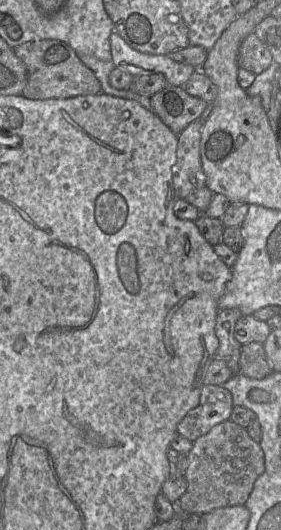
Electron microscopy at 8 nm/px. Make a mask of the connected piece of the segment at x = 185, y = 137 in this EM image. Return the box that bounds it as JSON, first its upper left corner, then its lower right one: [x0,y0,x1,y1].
[172,119,206,199]

